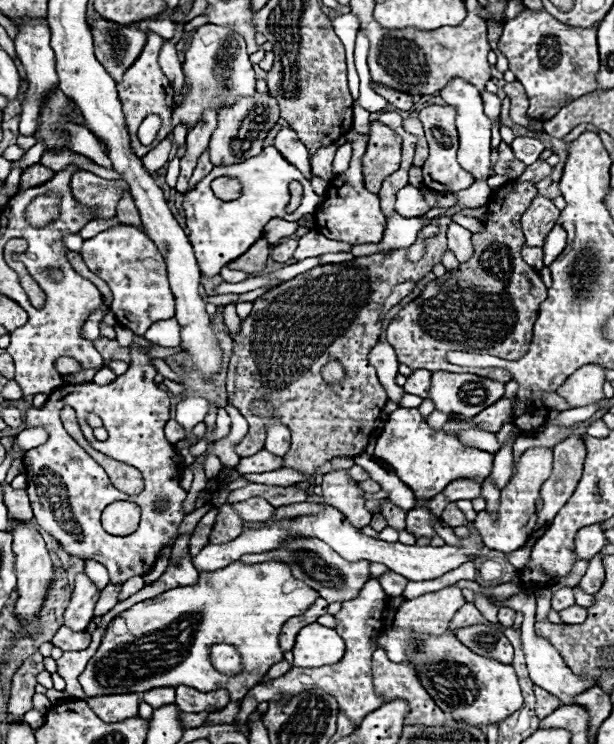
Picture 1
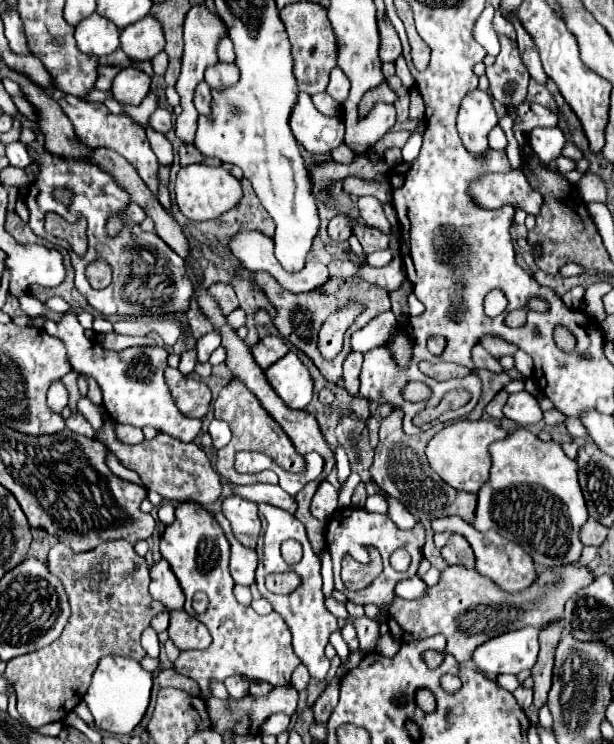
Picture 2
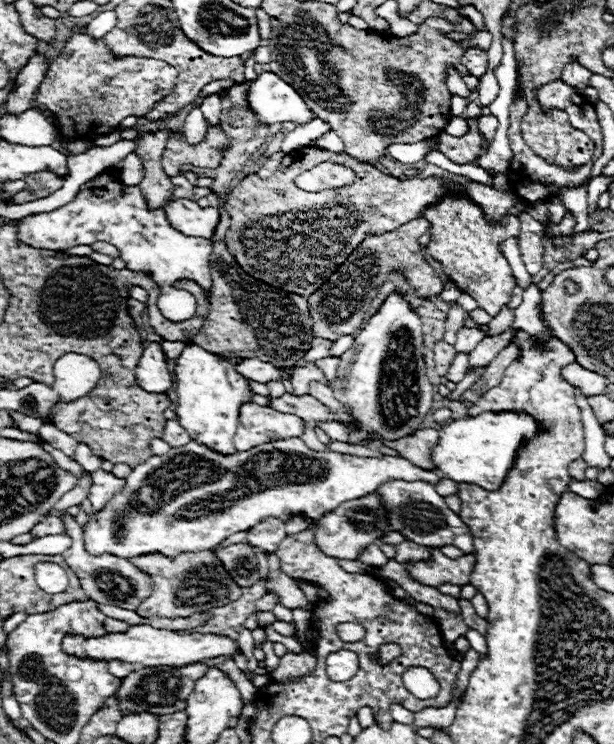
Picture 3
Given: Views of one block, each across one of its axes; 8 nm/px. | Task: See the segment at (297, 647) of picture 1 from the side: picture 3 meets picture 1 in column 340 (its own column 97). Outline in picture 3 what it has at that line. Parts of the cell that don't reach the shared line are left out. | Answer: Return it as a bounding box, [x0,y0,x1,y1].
[64,624,242,666]

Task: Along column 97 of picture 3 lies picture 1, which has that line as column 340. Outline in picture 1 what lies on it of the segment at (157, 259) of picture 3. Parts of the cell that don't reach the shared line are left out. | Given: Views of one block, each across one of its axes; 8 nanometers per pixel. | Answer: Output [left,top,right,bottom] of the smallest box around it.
[316,134,386,244]

